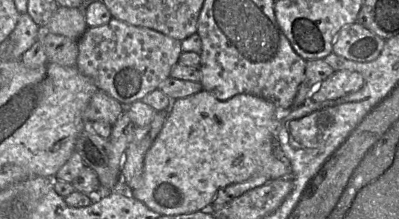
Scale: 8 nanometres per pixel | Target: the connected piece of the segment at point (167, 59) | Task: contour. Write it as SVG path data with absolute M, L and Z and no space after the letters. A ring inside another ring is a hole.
M112 19L102 26L88 27L78 40L77 68L89 78L98 89L107 93L122 105L127 106L142 100L148 93L159 89L161 83L170 76L182 53L181 41L150 28L134 26Z

